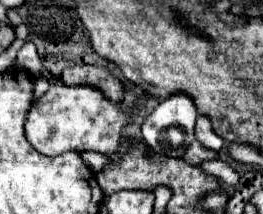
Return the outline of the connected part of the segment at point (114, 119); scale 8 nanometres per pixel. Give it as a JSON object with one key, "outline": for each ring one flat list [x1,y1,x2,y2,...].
{"outline":[[57,82,51,84,41,98,33,100,25,120,25,136,31,146,45,156,59,156,69,150,91,150,111,156,119,150,125,126,129,126,129,114,123,112,119,104,105,100,101,92,87,86,71,88]]}

